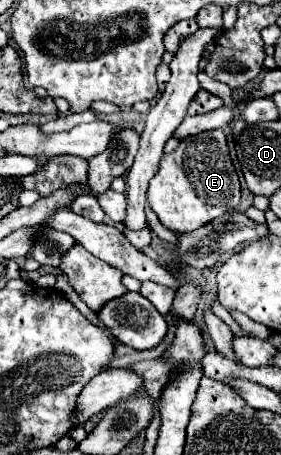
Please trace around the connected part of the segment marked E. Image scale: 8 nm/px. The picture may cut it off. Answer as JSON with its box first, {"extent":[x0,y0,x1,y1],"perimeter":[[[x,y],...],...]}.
{"extent":[147,130,239,234],"perimeter":[[[209,130],[181,140],[179,148],[165,154],[157,174],[149,180],[147,202],[163,226],[181,234],[201,228],[217,216],[239,206],[239,176],[233,168],[227,136],[223,130]]]}

